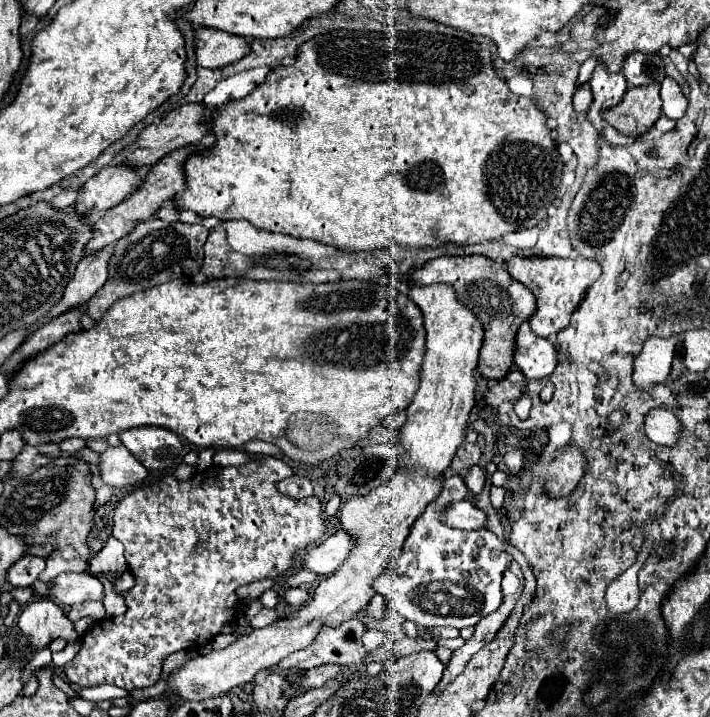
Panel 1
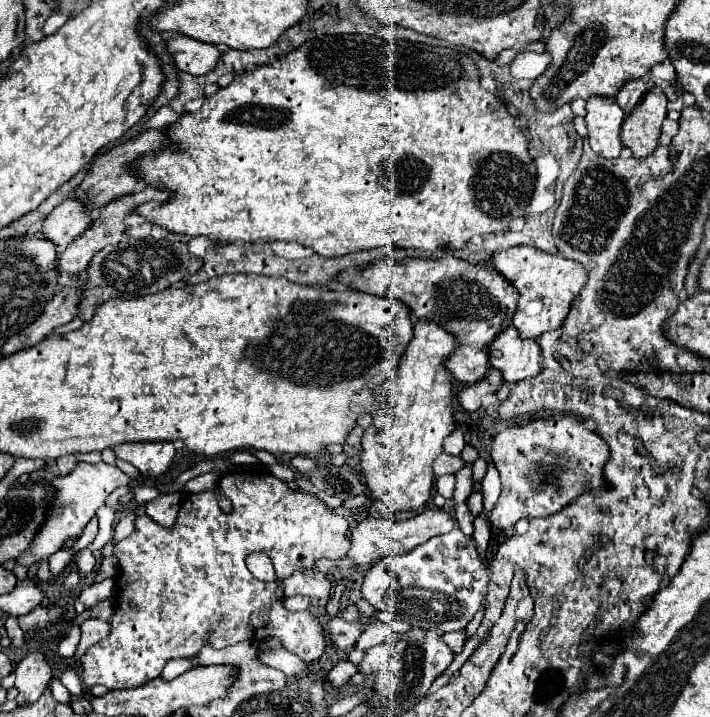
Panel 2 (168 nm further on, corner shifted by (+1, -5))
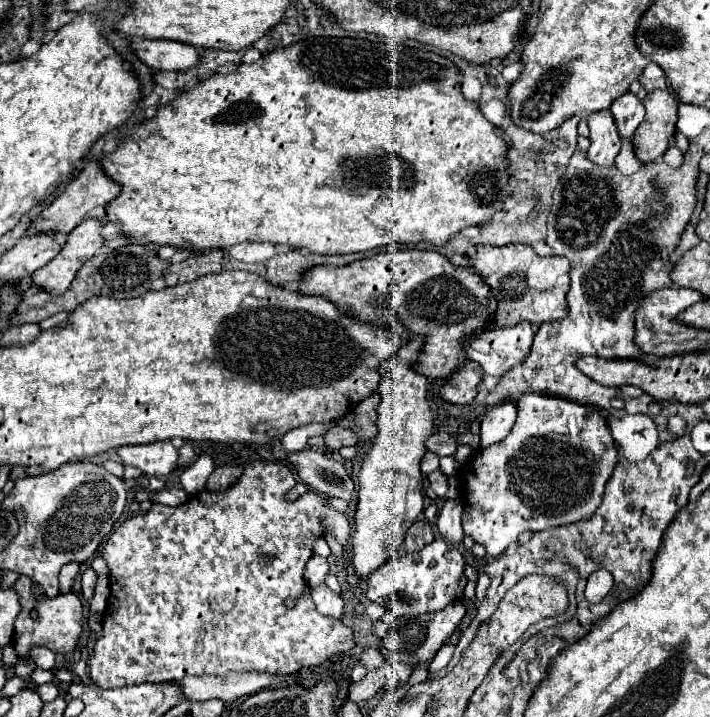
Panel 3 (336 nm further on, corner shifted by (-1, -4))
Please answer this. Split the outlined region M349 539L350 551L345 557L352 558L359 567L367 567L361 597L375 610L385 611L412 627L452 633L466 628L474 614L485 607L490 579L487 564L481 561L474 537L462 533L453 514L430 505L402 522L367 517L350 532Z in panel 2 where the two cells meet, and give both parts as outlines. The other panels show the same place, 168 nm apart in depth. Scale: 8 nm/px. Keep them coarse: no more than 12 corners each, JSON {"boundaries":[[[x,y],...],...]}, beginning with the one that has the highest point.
{"boundaries":[[[431,505],[402,522],[367,517],[350,532],[359,567],[457,527]],[[455,527],[368,566],[361,597],[452,633],[485,607],[490,575]]]}

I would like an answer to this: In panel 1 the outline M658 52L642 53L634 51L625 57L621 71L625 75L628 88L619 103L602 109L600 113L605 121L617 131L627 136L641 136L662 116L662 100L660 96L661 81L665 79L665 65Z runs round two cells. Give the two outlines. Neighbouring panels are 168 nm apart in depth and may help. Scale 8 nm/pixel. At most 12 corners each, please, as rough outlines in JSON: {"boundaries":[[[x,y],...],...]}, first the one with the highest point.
{"boundaries":[[[634,51],[621,71],[628,88],[661,83],[667,76],[658,52]],[[660,83],[627,88],[600,114],[641,136],[662,116]]]}

